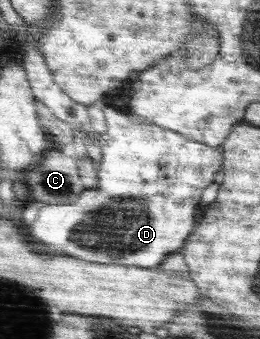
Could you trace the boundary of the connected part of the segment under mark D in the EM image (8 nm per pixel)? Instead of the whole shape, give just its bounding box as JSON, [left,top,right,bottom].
[22,105,222,267]

